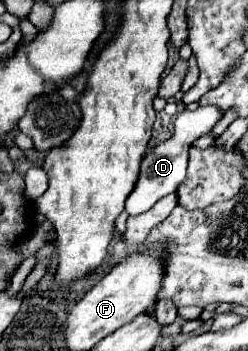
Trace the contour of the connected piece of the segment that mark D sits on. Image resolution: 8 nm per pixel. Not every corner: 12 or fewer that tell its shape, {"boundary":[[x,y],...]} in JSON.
{"boundary":[[213,106],[183,110],[151,146],[125,202],[143,214],[185,180],[195,138],[219,122]]}

